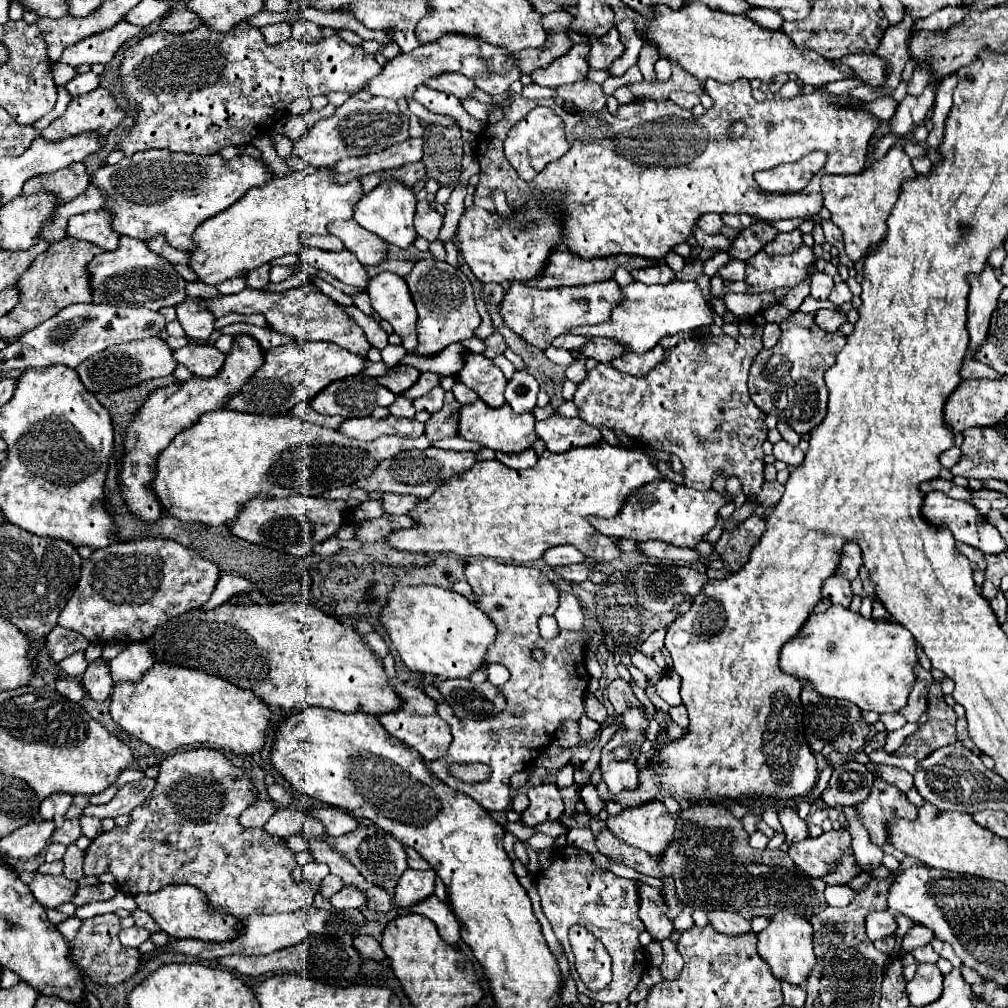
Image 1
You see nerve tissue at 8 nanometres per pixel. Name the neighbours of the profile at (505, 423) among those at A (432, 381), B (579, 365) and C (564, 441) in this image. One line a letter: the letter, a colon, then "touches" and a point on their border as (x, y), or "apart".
A: apart
B: apart
C: touches (535, 430)

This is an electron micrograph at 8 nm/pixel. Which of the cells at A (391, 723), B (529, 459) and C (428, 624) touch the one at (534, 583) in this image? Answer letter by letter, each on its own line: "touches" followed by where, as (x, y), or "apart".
A: touches (450, 731)
B: apart
C: touches (493, 624)

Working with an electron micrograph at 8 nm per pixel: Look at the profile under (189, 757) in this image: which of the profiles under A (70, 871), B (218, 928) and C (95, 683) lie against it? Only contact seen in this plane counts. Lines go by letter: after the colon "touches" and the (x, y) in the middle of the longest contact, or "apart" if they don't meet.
A: touches (82, 864)
B: touches (199, 890)
C: apart

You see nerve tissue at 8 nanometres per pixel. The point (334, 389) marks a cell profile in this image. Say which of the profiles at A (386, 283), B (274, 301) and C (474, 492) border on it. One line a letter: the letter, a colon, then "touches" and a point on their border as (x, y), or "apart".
A: apart
B: apart
C: apart

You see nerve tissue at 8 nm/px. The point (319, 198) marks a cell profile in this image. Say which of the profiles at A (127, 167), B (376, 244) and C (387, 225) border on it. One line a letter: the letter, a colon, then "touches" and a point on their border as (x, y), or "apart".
A: touches (223, 210)
B: touches (338, 220)
C: touches (356, 202)

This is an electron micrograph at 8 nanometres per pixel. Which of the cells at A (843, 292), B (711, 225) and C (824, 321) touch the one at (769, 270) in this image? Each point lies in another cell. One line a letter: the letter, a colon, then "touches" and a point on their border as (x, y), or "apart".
A: apart
B: apart
C: apart

